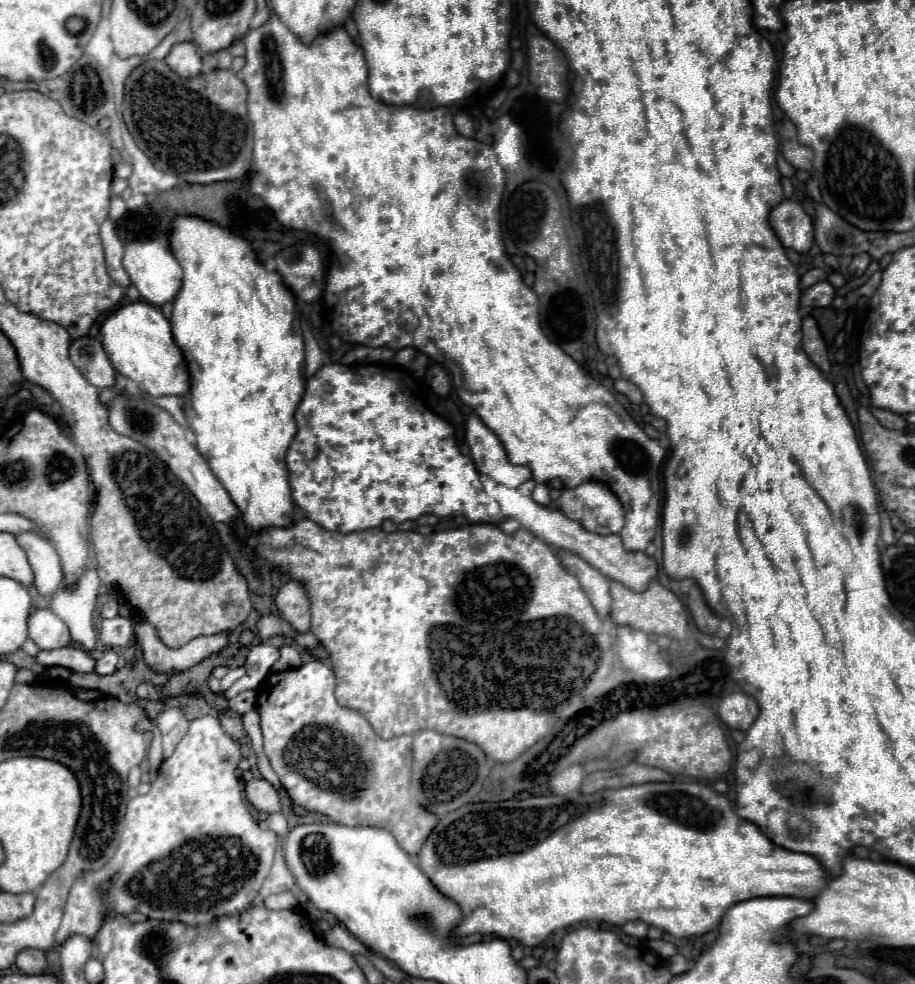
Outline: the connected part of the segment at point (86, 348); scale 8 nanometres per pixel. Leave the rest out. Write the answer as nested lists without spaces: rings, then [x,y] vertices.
[[[74,339],[70,345],[70,359],[94,387],[112,389],[116,385],[116,371],[98,339]]]

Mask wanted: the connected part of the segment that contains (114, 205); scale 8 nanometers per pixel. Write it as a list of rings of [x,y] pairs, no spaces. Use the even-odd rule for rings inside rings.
[[[112,197],[112,201],[110,201],[110,219],[112,221],[118,221],[118,219],[122,219],[126,215],[126,205],[124,205],[124,201],[120,199],[120,197]]]

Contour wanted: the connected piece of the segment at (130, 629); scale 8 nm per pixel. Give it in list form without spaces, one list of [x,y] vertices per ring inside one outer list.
[[[114,617],[114,619],[102,619],[100,627],[100,641],[104,647],[124,647],[134,639],[134,625],[126,617]]]

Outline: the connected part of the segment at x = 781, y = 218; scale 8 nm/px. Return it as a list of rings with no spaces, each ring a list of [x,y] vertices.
[[[784,199],[770,211],[770,225],[786,249],[806,253],[814,243],[814,223],[804,207]]]

